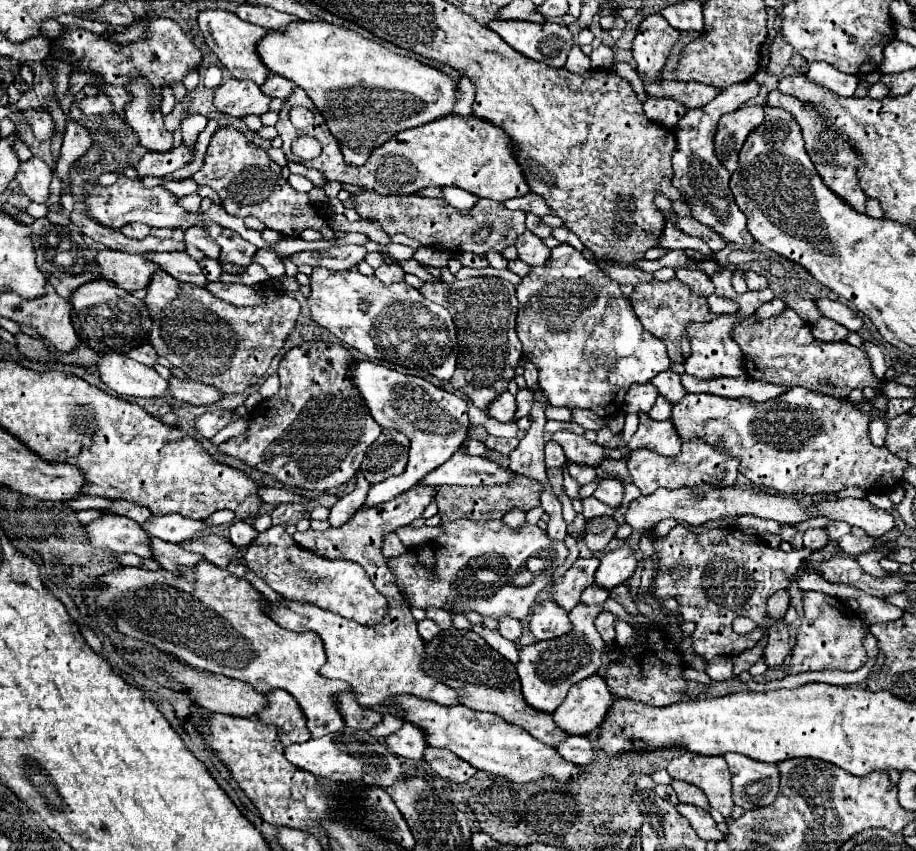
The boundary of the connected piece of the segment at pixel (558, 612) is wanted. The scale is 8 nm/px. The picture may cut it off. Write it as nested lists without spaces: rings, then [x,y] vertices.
[[[545,599],[535,605],[531,617],[531,633],[537,641],[553,639],[571,631],[571,623],[567,619],[567,611],[559,609],[551,599]]]

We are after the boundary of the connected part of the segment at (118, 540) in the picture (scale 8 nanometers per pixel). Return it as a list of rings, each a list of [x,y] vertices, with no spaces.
[[[103,517],[87,525],[87,537],[95,547],[115,553],[135,553],[143,559],[153,559],[149,533],[139,529],[139,523],[129,517]]]

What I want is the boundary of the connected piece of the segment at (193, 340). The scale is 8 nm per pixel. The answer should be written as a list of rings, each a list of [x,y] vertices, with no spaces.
[[[157,271],[143,299],[155,321],[149,337],[151,345],[193,381],[213,385],[225,395],[243,393],[267,373],[271,359],[283,347],[301,313],[301,303],[297,299],[271,285],[257,287],[261,287],[267,305],[237,307],[219,301],[219,297],[211,297],[207,289],[181,283],[169,273]]]

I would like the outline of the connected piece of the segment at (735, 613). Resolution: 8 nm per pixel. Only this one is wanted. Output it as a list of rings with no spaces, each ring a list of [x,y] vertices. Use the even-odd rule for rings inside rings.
[[[677,525],[665,537],[653,539],[655,553],[659,555],[659,571],[655,575],[653,597],[665,601],[675,597],[679,601],[679,613],[675,619],[693,621],[697,627],[691,635],[693,649],[703,659],[711,661],[717,655],[733,657],[745,649],[753,649],[765,633],[767,599],[789,585],[789,577],[801,565],[803,557],[809,557],[809,549],[793,549],[789,553],[769,547],[761,537],[743,533],[735,527],[717,527],[703,533],[693,533],[683,525]],[[735,617],[749,617],[757,623],[751,633],[739,635],[731,623]]]

